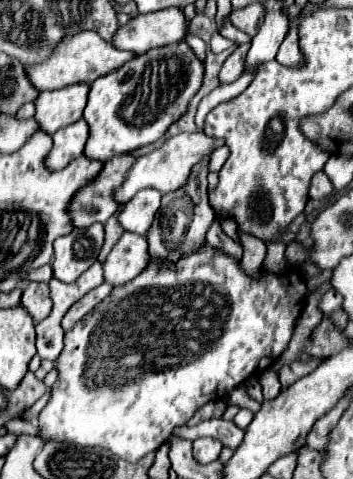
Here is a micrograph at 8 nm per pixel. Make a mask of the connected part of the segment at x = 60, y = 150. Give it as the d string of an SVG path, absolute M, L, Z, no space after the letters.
M79 120L67 128L61 128L53 134L53 148L45 158L47 170L55 172L65 168L71 160L83 154L83 146L89 136L89 126L85 120Z

